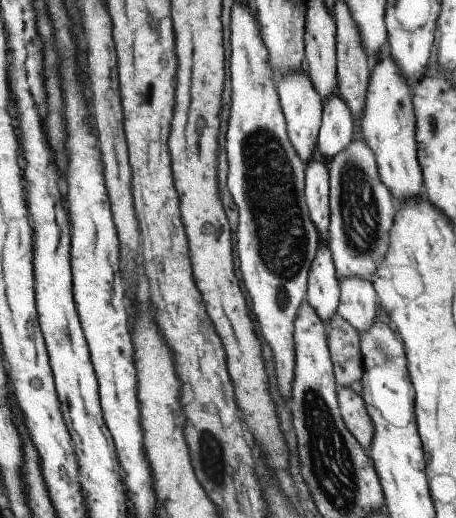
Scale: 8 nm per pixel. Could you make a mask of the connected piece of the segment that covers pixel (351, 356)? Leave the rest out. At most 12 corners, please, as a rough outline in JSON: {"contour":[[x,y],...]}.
{"contour":[[337,312],[325,324],[338,387],[357,388],[359,334]]}

